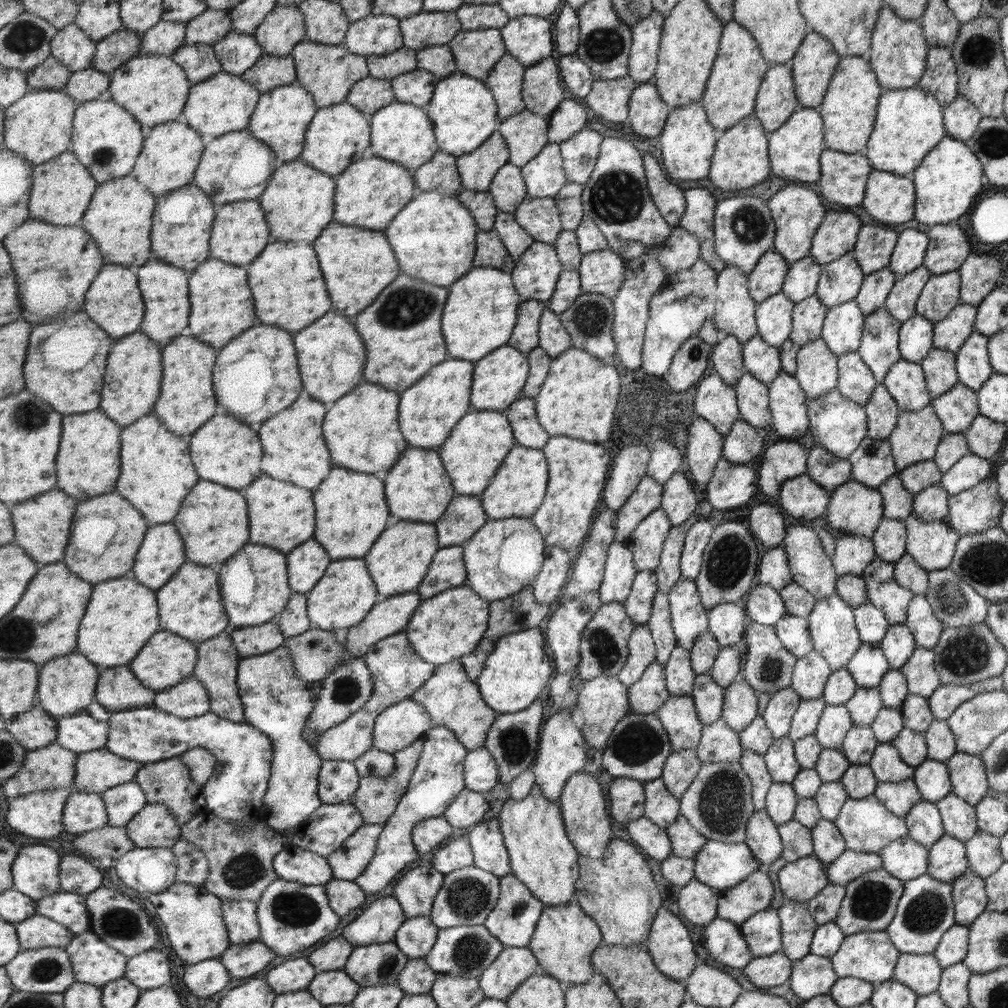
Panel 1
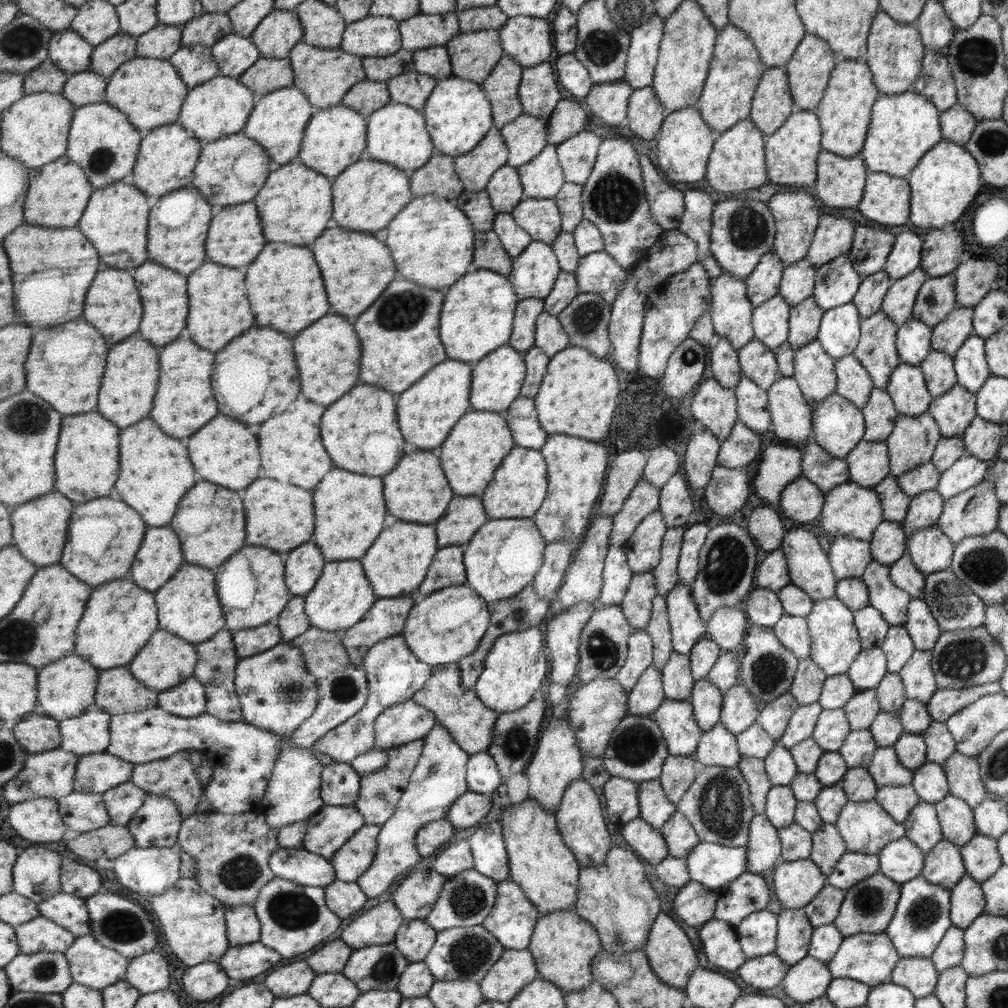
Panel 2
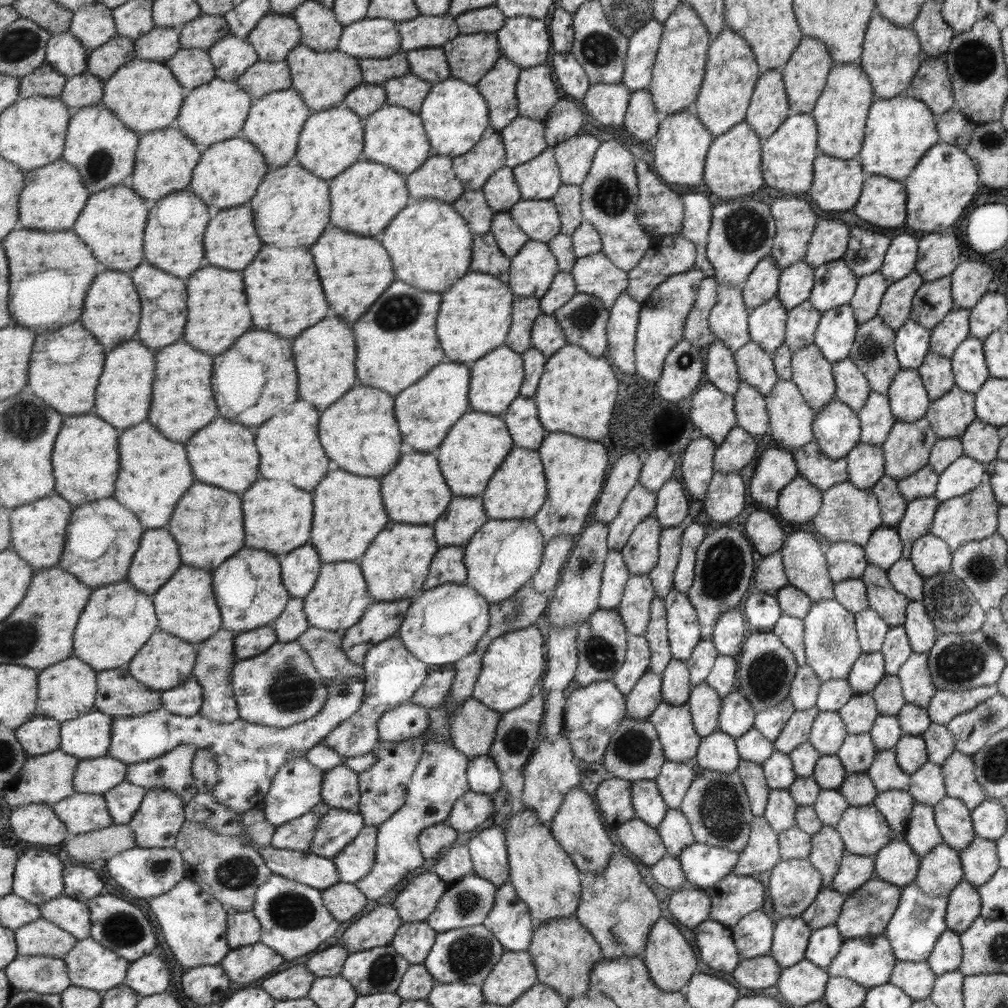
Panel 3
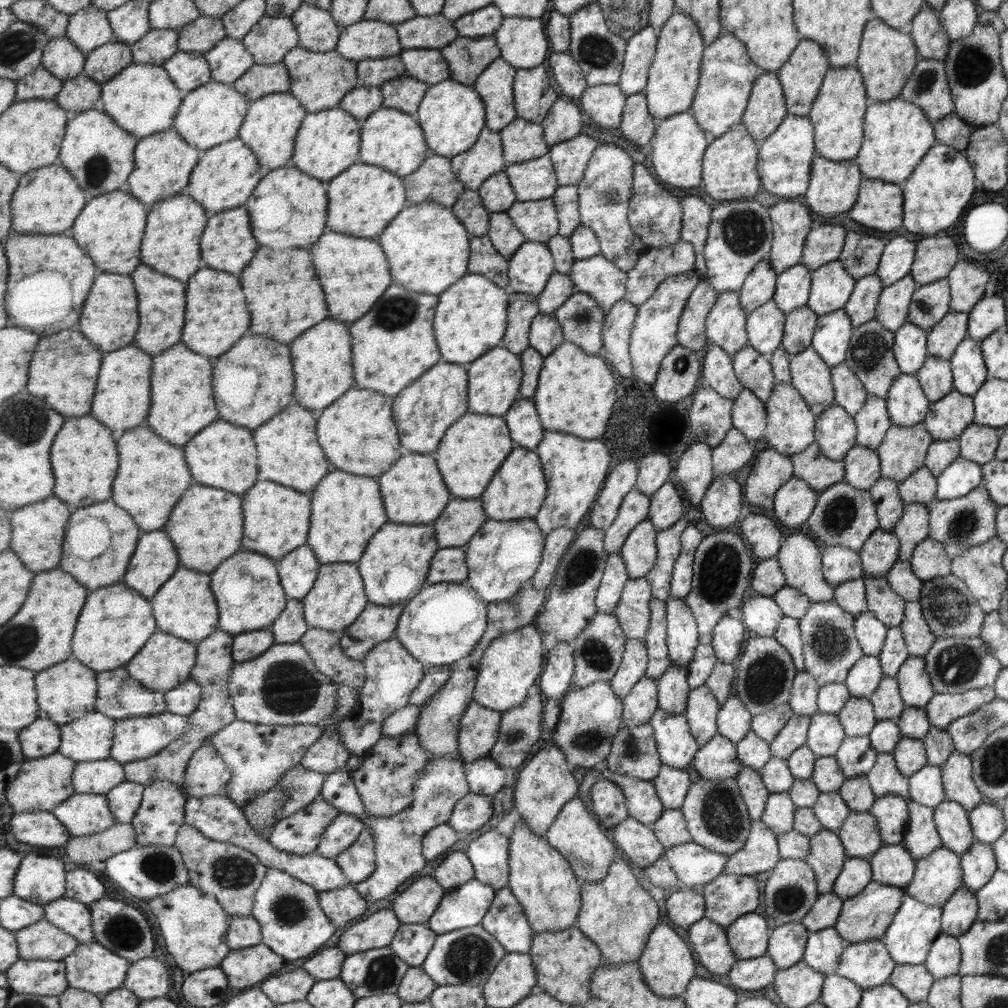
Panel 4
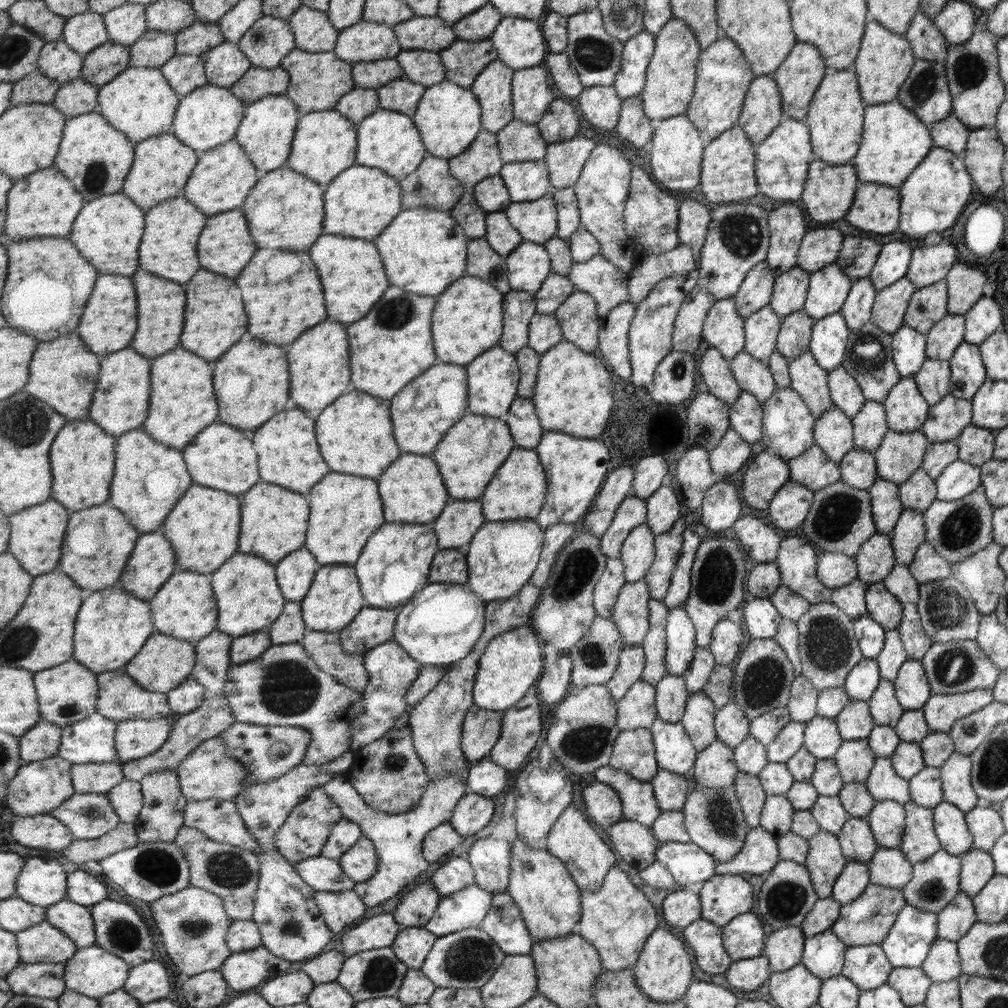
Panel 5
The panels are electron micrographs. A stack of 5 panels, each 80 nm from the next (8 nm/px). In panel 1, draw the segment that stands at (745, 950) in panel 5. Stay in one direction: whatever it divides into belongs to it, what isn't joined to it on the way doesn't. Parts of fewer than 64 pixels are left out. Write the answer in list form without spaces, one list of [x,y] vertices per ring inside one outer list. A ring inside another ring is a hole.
[[[761,910],[739,927],[753,957],[776,953],[781,949],[780,919],[775,910]]]

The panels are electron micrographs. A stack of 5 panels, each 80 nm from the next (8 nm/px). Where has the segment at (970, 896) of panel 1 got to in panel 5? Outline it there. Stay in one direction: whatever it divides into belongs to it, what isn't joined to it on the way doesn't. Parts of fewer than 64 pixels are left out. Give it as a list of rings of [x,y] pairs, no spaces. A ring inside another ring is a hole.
[[[957,892],[953,901],[945,906],[936,916],[936,939],[956,942],[963,937],[976,921],[973,902],[965,893]]]

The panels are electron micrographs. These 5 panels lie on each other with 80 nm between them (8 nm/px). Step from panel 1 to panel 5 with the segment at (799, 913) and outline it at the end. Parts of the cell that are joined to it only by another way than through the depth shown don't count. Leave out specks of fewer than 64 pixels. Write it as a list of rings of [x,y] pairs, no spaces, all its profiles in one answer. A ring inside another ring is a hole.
[[[784,926],[772,931],[765,940],[763,956],[771,973],[791,969],[800,964],[805,937],[797,926]]]

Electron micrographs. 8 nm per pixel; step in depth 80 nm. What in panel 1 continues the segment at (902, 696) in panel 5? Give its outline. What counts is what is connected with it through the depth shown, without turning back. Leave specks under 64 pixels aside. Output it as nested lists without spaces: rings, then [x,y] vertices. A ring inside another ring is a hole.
[[[916,646],[907,662],[900,666],[899,672],[905,678],[908,694],[929,698],[940,685],[933,668],[934,656],[932,649]]]

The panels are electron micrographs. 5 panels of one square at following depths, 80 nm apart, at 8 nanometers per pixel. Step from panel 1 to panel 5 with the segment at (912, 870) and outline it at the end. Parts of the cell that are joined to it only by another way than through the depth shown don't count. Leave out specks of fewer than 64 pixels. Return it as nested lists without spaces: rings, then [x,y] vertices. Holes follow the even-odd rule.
[[[878,848],[865,863],[873,885],[902,889],[912,876],[912,865],[898,848]]]

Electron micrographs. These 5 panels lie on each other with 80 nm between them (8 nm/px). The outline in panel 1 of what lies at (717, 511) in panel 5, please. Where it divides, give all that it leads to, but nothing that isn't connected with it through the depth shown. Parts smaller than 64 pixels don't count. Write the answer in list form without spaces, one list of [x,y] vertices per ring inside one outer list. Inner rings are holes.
[[[724,457],[717,464],[714,476],[706,486],[708,502],[717,510],[735,510],[755,492],[755,474],[746,465],[727,461]]]

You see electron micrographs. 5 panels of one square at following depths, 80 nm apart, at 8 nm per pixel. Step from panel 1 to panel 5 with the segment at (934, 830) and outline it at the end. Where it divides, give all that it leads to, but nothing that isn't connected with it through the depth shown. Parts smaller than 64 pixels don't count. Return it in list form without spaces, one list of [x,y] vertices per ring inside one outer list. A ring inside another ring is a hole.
[[[910,800],[902,805],[904,810],[904,829],[901,844],[897,847],[904,857],[915,865],[929,858],[940,848],[932,823],[932,809],[917,806]]]

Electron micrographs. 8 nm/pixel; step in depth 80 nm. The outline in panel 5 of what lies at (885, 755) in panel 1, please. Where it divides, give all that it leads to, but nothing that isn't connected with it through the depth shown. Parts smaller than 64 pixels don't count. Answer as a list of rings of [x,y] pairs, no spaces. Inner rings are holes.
[[[874,757],[871,770],[863,783],[874,801],[894,800],[903,805],[910,800],[907,780],[895,774],[890,757]]]

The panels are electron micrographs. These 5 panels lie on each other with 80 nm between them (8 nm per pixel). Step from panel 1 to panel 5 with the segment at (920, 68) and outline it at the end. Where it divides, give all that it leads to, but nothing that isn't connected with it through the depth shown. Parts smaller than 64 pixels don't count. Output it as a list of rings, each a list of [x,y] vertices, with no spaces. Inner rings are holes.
[[[875,21],[864,24],[859,51],[850,69],[855,73],[858,91],[865,105],[892,102],[901,83],[907,78],[915,58],[911,53],[907,38],[889,32]]]

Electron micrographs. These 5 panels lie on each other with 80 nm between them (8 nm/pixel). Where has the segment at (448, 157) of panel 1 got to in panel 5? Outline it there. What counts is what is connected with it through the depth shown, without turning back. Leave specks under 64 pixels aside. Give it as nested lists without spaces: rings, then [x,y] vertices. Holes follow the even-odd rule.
[[[428,155],[414,173],[399,182],[402,192],[402,210],[428,206],[433,210],[451,211],[467,192],[462,182],[452,175],[447,158]]]

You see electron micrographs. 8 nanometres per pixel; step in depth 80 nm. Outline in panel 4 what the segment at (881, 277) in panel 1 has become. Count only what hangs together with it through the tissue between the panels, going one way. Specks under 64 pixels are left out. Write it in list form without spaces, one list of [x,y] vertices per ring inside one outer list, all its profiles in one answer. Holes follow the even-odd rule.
[[[867,274],[854,281],[854,287],[843,305],[851,326],[856,327],[874,318],[875,305],[882,286],[879,277]]]

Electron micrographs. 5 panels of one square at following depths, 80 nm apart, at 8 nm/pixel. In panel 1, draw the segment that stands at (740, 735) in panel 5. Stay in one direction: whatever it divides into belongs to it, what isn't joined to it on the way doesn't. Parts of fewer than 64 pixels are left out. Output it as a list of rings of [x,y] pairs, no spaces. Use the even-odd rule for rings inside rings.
[[[746,678],[724,689],[725,702],[723,718],[733,730],[741,732],[759,714],[758,693]]]

